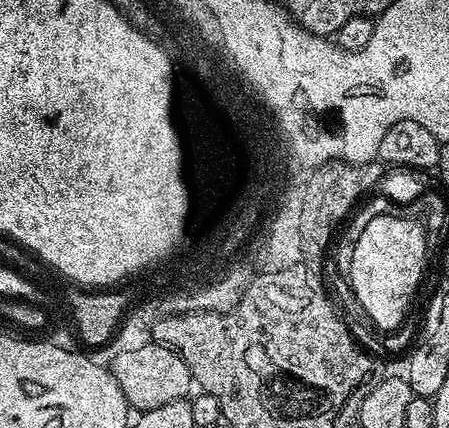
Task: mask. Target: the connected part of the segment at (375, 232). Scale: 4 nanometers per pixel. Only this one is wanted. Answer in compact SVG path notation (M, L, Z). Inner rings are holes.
M399 213L383 214L362 228L362 236L358 236L352 249L352 263L346 276L347 281L352 281L356 302L364 309L367 321L380 332L399 331L405 325L404 317L424 278L424 261L430 249L423 224L411 216L400 217Z

